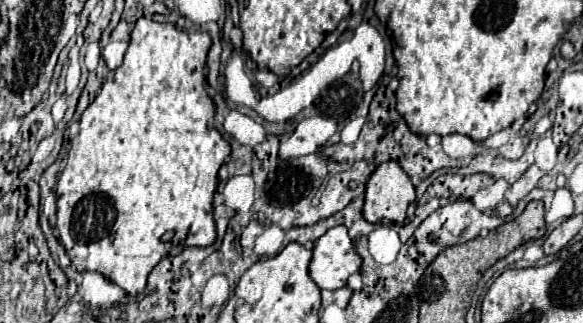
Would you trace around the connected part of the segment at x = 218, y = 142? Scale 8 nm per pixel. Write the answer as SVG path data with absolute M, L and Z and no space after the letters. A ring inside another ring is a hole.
M140 17L136 21L136 27L132 31L130 47L124 55L124 63L114 71L114 79L106 83L96 99L88 105L88 109L82 113L80 119L80 131L76 137L72 137L72 149L68 151L68 163L66 169L60 173L60 179L56 183L56 207L58 207L58 221L56 221L56 235L58 241L64 245L68 257L72 259L72 265L82 271L98 271L106 279L114 281L118 287L122 287L128 295L140 295L146 287L146 279L150 271L158 265L162 257L166 257L172 249L184 249L184 247L208 247L216 241L216 225L212 217L212 197L218 185L218 169L222 167L224 159L230 155L230 143L224 141L224 137L214 127L214 103L208 97L204 89L204 65L206 55L210 49L210 35L202 31L187 33L172 23L156 23L152 19ZM172 231L174 237L164 241L164 233Z

